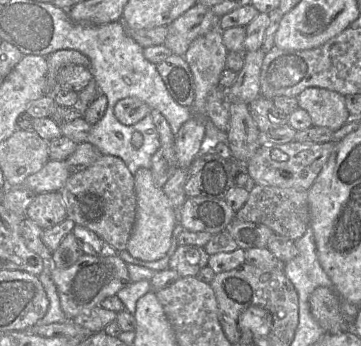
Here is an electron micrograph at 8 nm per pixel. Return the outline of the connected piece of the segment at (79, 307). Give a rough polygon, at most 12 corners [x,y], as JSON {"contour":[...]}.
{"contour":[[83,254],[52,266],[69,321],[130,282],[117,254]]}

